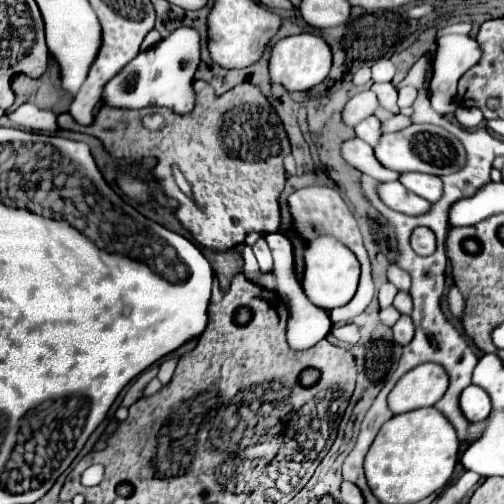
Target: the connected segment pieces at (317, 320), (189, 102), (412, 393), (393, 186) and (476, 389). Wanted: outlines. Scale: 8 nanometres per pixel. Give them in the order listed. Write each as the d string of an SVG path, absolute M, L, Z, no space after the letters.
M280 232L268 234L268 236L264 236L264 238L266 238L266 242L268 242L268 246L270 246L272 254L274 254L274 274L276 274L276 282L278 282L278 292L280 292L280 296L284 298L284 302L288 304L288 308L290 308L290 318L288 318L288 344L290 344L290 348L294 348L294 350L312 348L316 342L320 342L322 338L326 338L326 334L328 334L330 328L332 328L332 322L330 322L326 310L314 306L314 304L306 298L302 286L298 284L296 274L294 274L292 242L290 242L284 234L280 234Z
M182 26L174 30L168 38L160 40L146 52L140 52L132 58L114 80L102 90L102 104L110 108L146 108L146 106L162 106L172 110L174 114L190 114L196 104L196 94L192 88L194 74L200 64L200 34L196 28Z
M420 364L406 372L388 396L394 414L434 406L448 390L448 374L440 364Z
M398 180L380 184L378 194L388 208L394 208L396 212L402 212L408 216L422 216L432 206L428 200L424 200L424 198L416 196L414 192L410 192L408 188L404 188Z
M468 386L460 396L460 408L470 422L478 422L488 418L492 402L490 396L480 386Z

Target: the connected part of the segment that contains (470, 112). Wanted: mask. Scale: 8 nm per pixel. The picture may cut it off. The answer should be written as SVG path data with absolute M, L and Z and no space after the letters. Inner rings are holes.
M458 108L456 112L454 112L454 116L456 116L456 120L460 122L460 126L464 126L464 128L476 128L476 126L480 126L480 122L484 120L484 116L482 116L482 112L478 110L478 108Z

